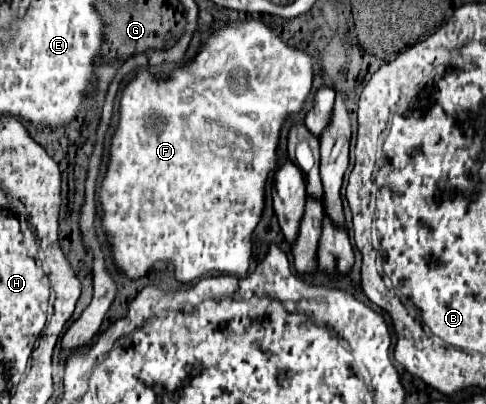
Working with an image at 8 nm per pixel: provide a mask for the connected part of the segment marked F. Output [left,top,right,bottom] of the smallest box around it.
[98,20,313,282]

